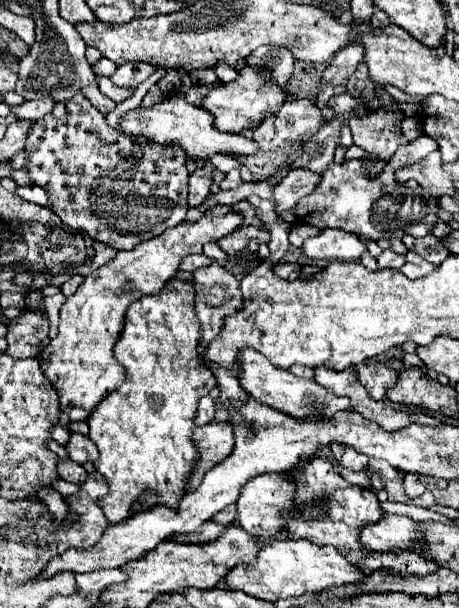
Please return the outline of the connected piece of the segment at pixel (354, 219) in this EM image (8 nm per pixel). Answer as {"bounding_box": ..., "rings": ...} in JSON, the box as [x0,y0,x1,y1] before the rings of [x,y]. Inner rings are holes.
{"bounding_box":[296,134,440,240],"rings":[[[422,134],[420,138],[416,138],[408,144],[400,144],[398,152],[386,162],[386,166],[382,168],[382,172],[378,176],[368,176],[368,172],[364,168],[364,160],[348,160],[344,164],[332,162],[326,168],[322,182],[300,204],[304,208],[308,206],[310,212],[298,214],[296,220],[304,224],[304,218],[306,218],[308,224],[316,226],[318,230],[344,228],[346,232],[354,232],[358,236],[366,236],[372,240],[404,238],[406,234],[414,234],[414,236],[428,234],[438,222],[440,198],[432,196],[428,190],[424,190],[414,180],[398,182],[394,176],[394,170],[402,168],[406,164],[414,164],[416,160],[434,152],[436,148],[438,148],[438,144],[426,134]]]}

